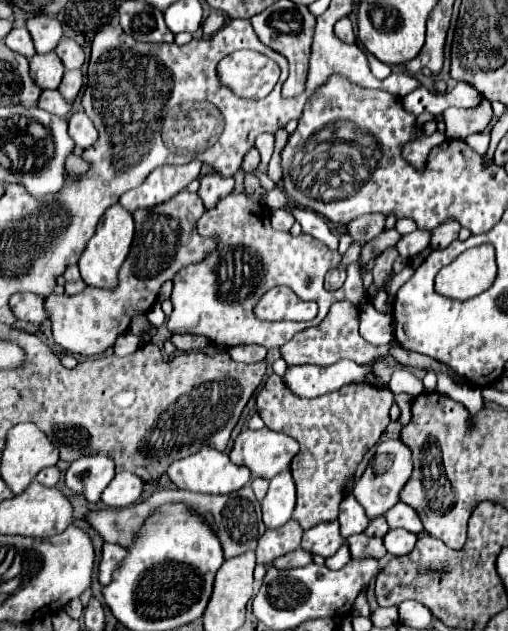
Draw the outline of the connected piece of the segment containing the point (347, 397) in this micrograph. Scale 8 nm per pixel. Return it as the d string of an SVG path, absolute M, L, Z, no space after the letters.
M269 375L257 395L257 413L269 429L293 437L301 447L291 463L291 473L297 485L297 507L293 519L297 519L303 529L337 519L345 487L365 453L385 431L393 403L395 395L389 389L377 389L369 383L343 387L341 391L315 399L303 399L295 395L279 375Z

